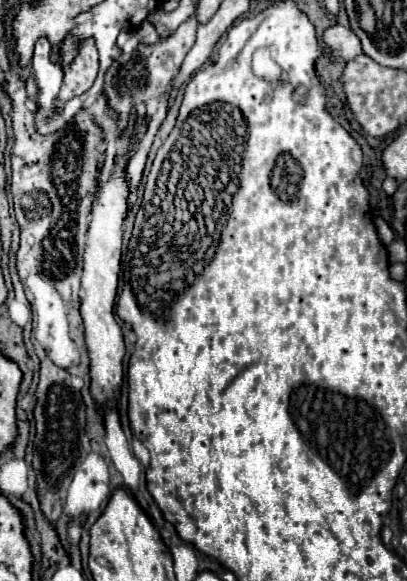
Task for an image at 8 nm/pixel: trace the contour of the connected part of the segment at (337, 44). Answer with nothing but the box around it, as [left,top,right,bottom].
[322,23,362,63]

